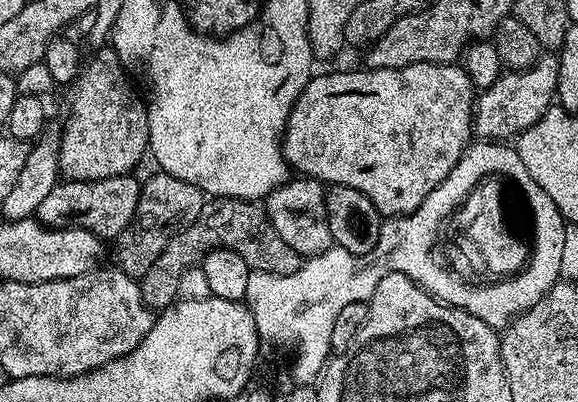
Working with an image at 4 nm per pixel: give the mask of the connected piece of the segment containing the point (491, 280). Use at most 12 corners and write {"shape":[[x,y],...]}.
{"shape":[[496,169],[438,223],[468,289],[528,271],[530,195]]}

